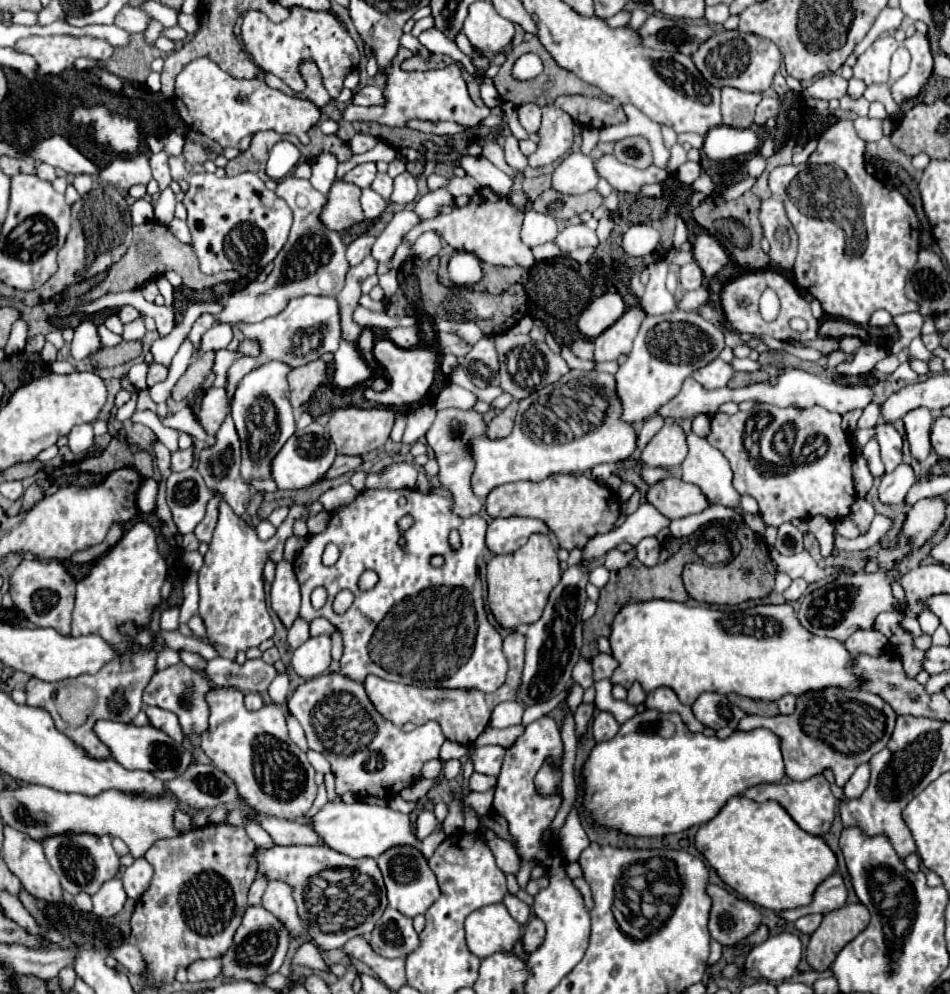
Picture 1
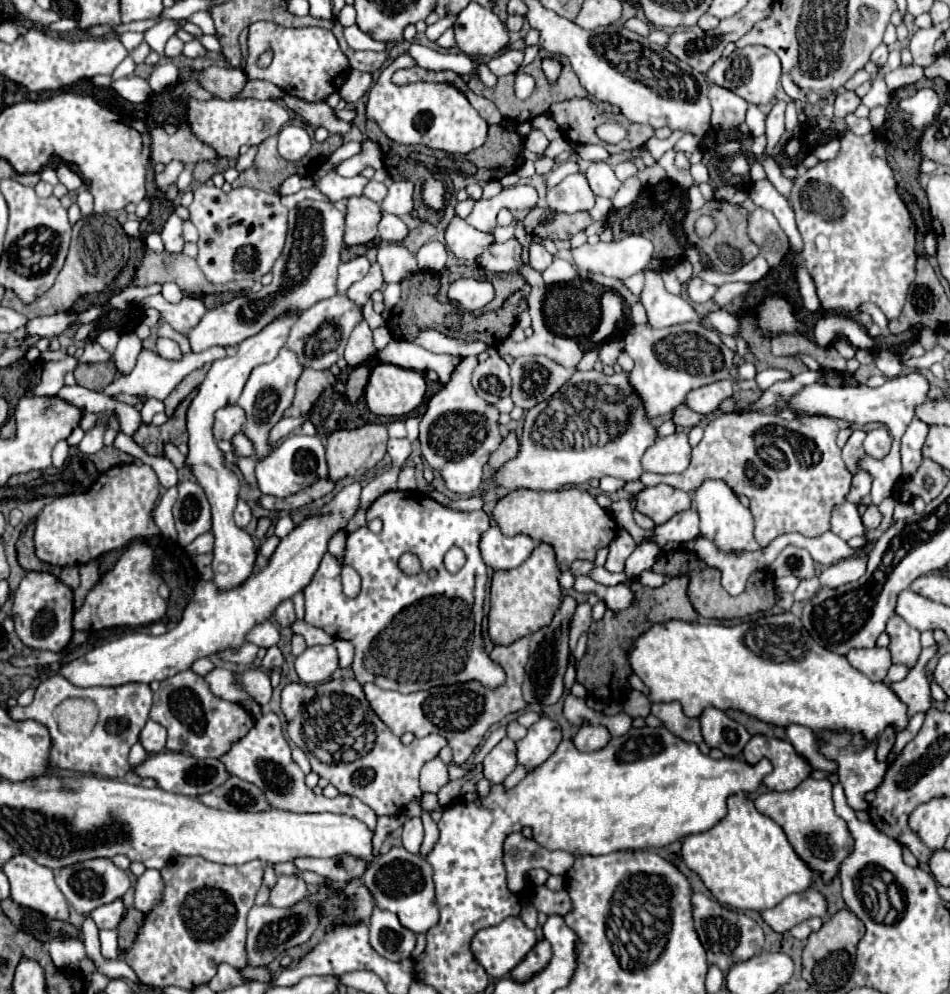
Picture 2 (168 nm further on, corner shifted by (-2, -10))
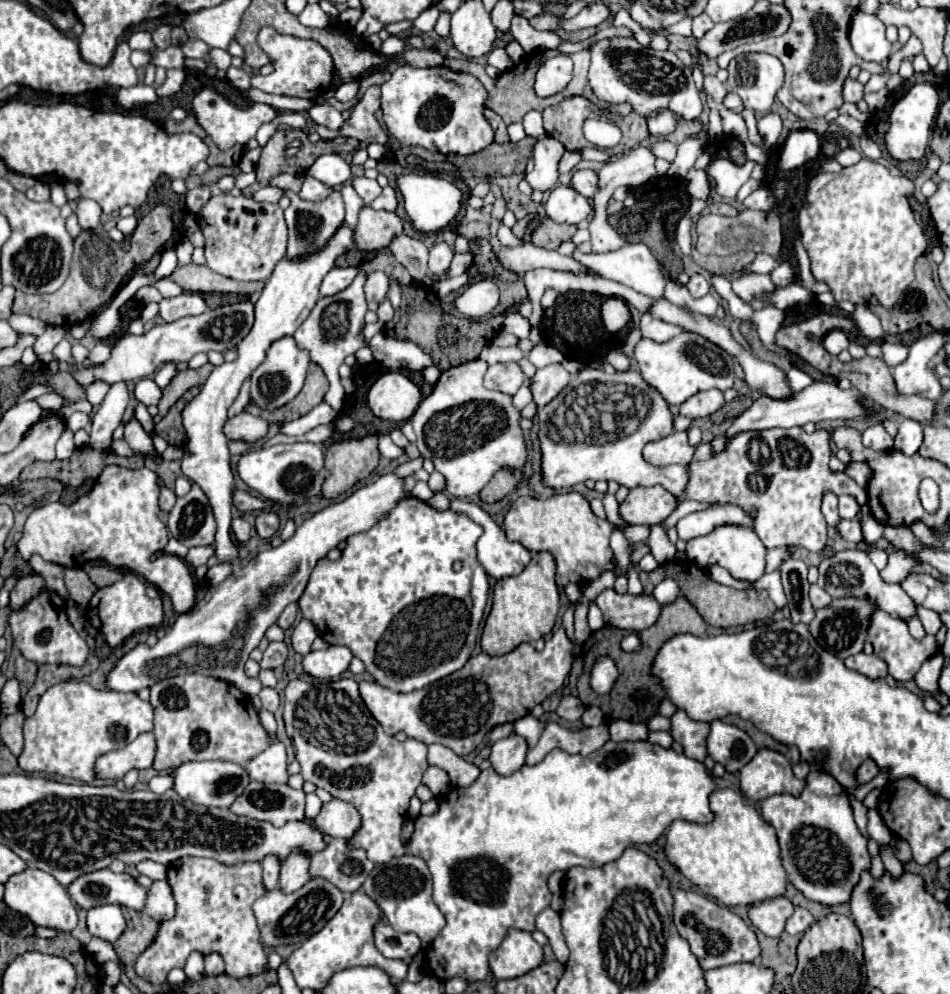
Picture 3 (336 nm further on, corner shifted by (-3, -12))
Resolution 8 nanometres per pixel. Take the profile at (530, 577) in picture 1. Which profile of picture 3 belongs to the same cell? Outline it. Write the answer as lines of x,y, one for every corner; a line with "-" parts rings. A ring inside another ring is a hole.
536,552
530,560
530,564
518,574
500,578
494,586
494,604
486,618
484,630
482,630
482,650
490,656
508,654
522,642
536,642
538,638
544,638
552,632
558,606
560,606
560,594
556,586
556,564
554,556
550,552

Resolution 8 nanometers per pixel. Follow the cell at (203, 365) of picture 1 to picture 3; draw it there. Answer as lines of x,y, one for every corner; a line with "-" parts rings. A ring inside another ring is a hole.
204,364
202,368
196,368
196,370
180,370
174,378
172,378
172,382
164,388
164,396
162,396
162,400
160,400
160,404
158,404
158,410
160,410
160,416
166,416
166,412
170,410
170,406
186,392
186,390
190,390
192,386
200,386
200,384
204,384
206,382
206,378
210,376
210,372
212,372
212,364

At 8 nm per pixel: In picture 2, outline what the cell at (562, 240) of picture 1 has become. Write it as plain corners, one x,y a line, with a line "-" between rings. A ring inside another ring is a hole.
631,234
609,244
583,244
571,252
579,270
613,278
629,278
647,270
653,256
653,244
643,236

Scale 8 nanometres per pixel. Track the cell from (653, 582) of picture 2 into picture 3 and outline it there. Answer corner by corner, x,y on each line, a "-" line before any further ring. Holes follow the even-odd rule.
664,578
656,588
654,588
654,598
660,602
660,604
668,604
672,600
676,600
676,596
680,594
680,588
678,584
672,580
672,578

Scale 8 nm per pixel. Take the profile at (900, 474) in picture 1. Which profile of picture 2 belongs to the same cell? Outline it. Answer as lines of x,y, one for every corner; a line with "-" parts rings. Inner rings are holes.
873,504
867,506
867,510
861,514
861,522
863,522
863,526
867,530
875,530
879,526
879,522
881,522
881,514
879,514
877,506
873,506

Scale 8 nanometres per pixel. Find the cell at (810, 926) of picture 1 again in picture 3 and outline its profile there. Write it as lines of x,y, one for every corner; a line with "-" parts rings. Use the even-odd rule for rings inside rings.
796,908
794,914
786,922
786,932
788,934
804,934
812,924
814,924
812,914
806,908

